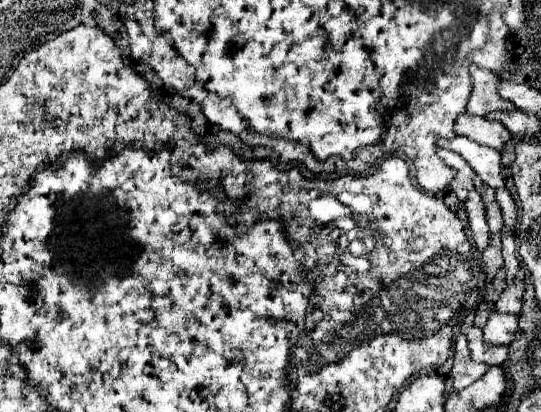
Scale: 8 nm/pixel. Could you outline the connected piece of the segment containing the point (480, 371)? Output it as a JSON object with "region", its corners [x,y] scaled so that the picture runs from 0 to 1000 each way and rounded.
{"region":[[[848,813],[841,828],[841,867],[837,867],[837,896],[834,896],[834,915],[837,915],[837,949],[852,949],[863,934],[871,934],[874,925],[882,925],[885,915],[893,915],[904,891],[893,881],[878,881],[867,867],[867,842],[863,842],[863,823],[860,813]]]}

